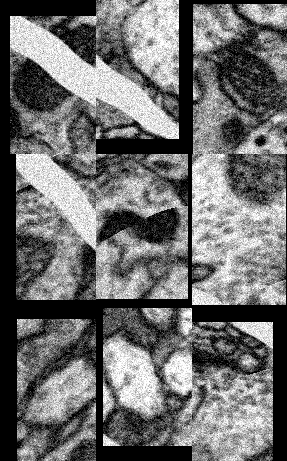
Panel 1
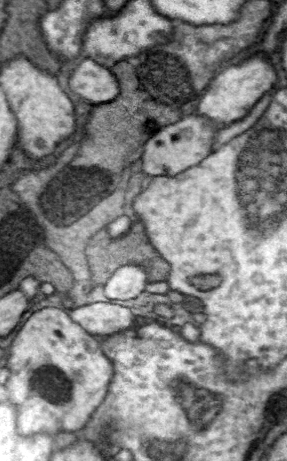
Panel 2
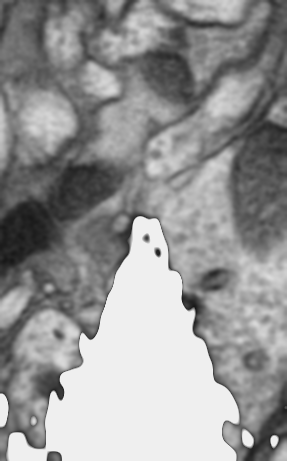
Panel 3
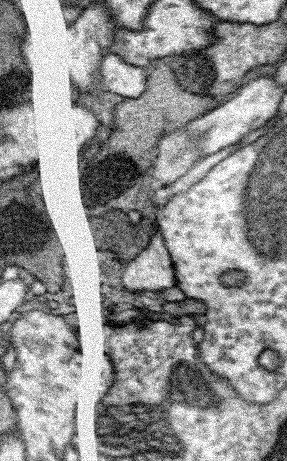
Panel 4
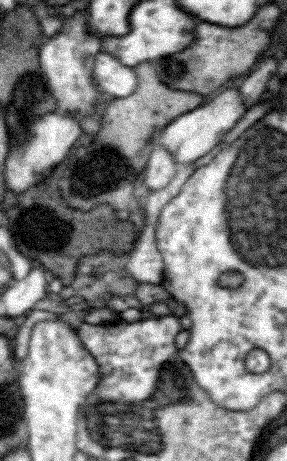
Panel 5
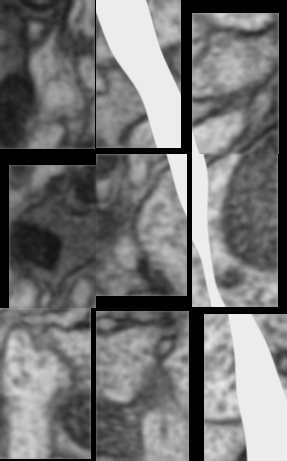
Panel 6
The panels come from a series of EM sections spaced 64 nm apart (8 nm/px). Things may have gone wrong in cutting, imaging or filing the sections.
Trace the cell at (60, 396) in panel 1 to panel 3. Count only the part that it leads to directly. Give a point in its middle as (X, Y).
(225, 106)

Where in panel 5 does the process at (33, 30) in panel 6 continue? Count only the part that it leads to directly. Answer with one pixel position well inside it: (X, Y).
(50, 25)

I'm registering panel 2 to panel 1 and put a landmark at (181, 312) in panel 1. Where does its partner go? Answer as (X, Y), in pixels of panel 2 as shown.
(85, 26)

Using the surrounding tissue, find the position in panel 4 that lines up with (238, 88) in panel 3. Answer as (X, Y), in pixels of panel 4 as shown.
(266, 86)

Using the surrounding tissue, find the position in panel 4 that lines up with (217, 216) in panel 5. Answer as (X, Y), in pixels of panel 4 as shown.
(230, 215)

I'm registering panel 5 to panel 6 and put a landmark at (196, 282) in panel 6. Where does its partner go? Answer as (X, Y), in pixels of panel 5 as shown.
(208, 282)

